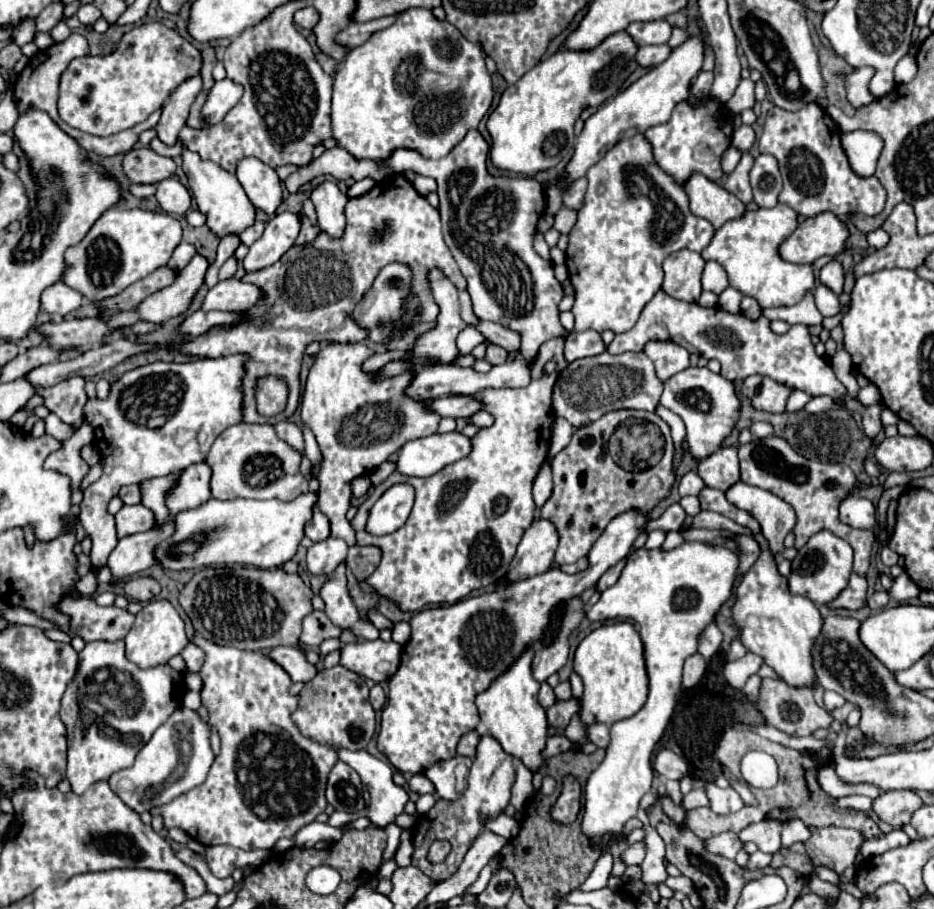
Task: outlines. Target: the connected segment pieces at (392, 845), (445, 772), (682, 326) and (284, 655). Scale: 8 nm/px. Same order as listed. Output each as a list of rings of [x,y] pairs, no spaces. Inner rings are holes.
[[[391,823],[384,828],[384,831],[387,833],[387,849],[385,849],[383,861],[387,861],[389,857],[393,857],[399,845],[401,828],[394,824]]]
[[[455,755],[451,759],[445,759],[445,761],[435,763],[431,769],[425,771],[427,779],[435,787],[437,797],[447,799],[447,801],[455,801],[455,799],[461,797],[461,789],[457,787],[457,777],[455,777],[455,767],[459,763],[463,763],[463,765],[469,767],[471,765],[471,759],[469,757],[463,757],[463,755]]]
[[[657,291],[641,311],[635,327],[615,335],[615,339],[611,341],[611,355],[641,351],[643,345],[651,339],[671,339],[683,345],[689,353],[703,355],[705,359],[717,359],[721,363],[721,375],[729,381],[741,381],[749,375],[763,375],[791,389],[805,391],[813,397],[847,395],[829,361],[815,353],[809,329],[805,325],[793,325],[785,335],[777,335],[769,329],[769,319],[765,317],[751,321],[741,313],[731,315],[719,307],[699,307],[697,303],[691,305],[687,301],[673,299],[663,291]]]
[[[285,645],[283,647],[273,647],[267,653],[267,657],[271,661],[275,661],[277,665],[281,665],[293,681],[303,681],[305,683],[305,681],[311,681],[311,677],[315,677],[315,673],[317,673],[315,665],[307,663],[305,653],[297,647],[285,647]]]

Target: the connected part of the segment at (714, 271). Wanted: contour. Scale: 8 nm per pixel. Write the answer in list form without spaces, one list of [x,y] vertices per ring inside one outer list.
[[[707,261],[705,271],[703,271],[703,291],[713,291],[721,295],[721,291],[725,291],[727,285],[729,281],[727,281],[725,269],[715,261]]]

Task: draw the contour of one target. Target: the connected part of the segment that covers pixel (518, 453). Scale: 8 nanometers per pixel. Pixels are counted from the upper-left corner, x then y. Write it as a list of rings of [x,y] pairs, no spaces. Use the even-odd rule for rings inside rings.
[[[549,339],[545,341],[531,367],[531,383],[521,389],[481,389],[471,399],[481,403],[481,409],[493,415],[493,425],[479,429],[479,433],[471,439],[471,453],[465,459],[459,459],[433,477],[419,479],[419,477],[399,477],[399,473],[389,475],[385,483],[373,489],[373,493],[367,497],[363,505],[359,505],[357,515],[351,521],[351,527],[357,533],[357,545],[377,545],[383,551],[383,559],[379,567],[369,575],[367,583],[385,599],[395,601],[401,611],[421,611],[427,605],[453,605],[459,599],[471,595],[471,591],[481,591],[491,587],[495,581],[499,581],[511,563],[511,557],[515,555],[515,549],[529,525],[535,519],[535,503],[531,497],[531,485],[533,479],[547,459],[549,451],[549,439],[551,439],[551,425],[553,425],[553,385],[563,369],[567,369],[567,361],[563,355],[565,339]],[[553,359],[557,363],[557,373],[543,377],[543,365]],[[397,483],[411,483],[415,489],[415,505],[407,519],[407,523],[397,529],[391,535],[373,537],[365,531],[365,521],[369,517],[369,511],[373,503],[379,499],[381,491],[397,485]]]

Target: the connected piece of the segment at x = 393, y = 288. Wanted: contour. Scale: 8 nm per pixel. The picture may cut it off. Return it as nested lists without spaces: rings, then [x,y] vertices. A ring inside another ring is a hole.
[[[391,263],[379,273],[371,291],[367,293],[367,297],[363,297],[363,301],[355,309],[355,319],[359,321],[359,325],[369,329],[369,337],[367,337],[369,341],[383,343],[389,339],[389,333],[395,329],[391,325],[391,321],[399,319],[403,315],[403,297],[407,295],[409,285],[411,285],[411,271],[405,265]]]

